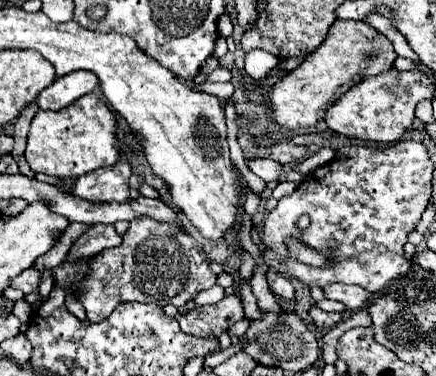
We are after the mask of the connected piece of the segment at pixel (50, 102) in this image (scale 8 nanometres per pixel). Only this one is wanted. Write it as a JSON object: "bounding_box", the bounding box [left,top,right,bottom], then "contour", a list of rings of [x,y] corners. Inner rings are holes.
{"bounding_box":[37,71,97,111],"contour":[[[73,71],[71,75],[57,77],[55,83],[43,89],[37,97],[37,105],[45,111],[59,111],[79,97],[91,93],[97,87],[97,77],[91,71]]]}

